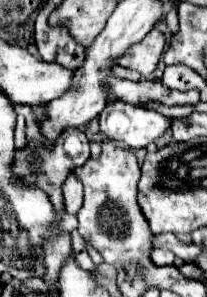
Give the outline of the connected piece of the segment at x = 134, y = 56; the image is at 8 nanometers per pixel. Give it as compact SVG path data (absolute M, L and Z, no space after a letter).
M151 29L137 45L131 45L121 59L117 61L117 65L133 69L137 73L141 73L143 77L151 75L161 59L161 53L165 49L165 35L159 29Z

